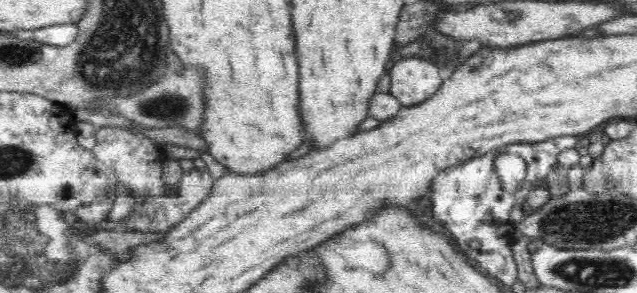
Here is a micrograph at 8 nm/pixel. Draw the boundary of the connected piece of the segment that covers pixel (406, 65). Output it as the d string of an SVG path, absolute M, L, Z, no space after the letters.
M403 59L391 64L390 93L404 106L423 104L439 91L446 73L424 59Z

